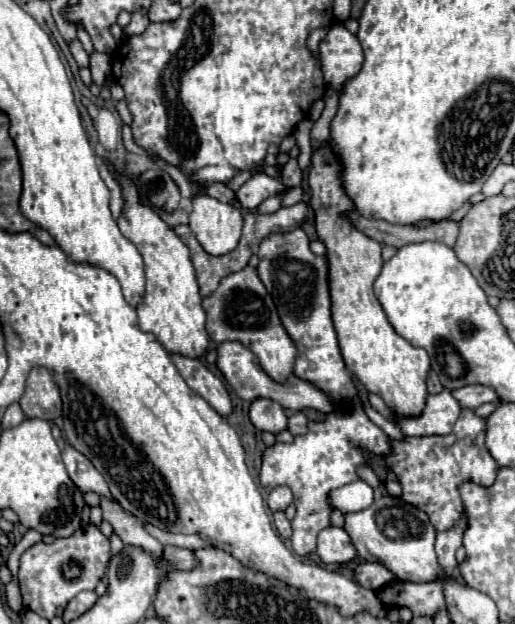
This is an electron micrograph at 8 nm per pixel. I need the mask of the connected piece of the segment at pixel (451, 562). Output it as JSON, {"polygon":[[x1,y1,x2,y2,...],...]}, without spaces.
{"polygon":[[464,514,460,518,460,522,456,522,456,526,452,526,448,530,442,530,436,536,436,554,438,554,438,560,440,560,446,576,450,576,452,570,458,566,458,562,454,558,454,552,462,546,462,536,464,536,466,528,468,528,468,518]]}

